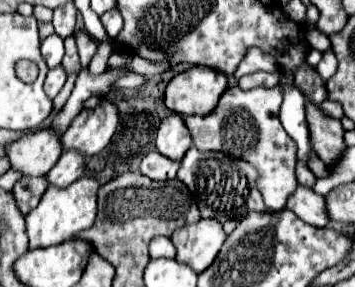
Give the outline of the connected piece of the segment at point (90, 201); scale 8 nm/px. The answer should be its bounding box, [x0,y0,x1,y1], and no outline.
[26,177,100,249]

